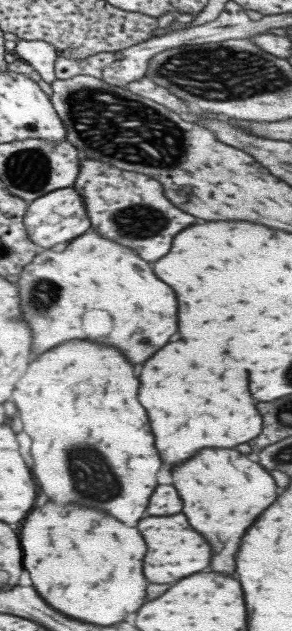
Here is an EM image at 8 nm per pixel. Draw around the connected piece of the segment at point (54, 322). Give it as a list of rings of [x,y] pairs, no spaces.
[[[93,229],[60,248],[43,248],[21,269],[16,284],[21,297],[19,305],[23,305],[23,319],[33,333],[33,355],[69,339],[87,339],[117,347],[123,355],[127,353],[127,361],[134,366],[161,349],[177,331],[177,303],[169,285],[153,277],[149,263],[133,250],[105,239]]]

